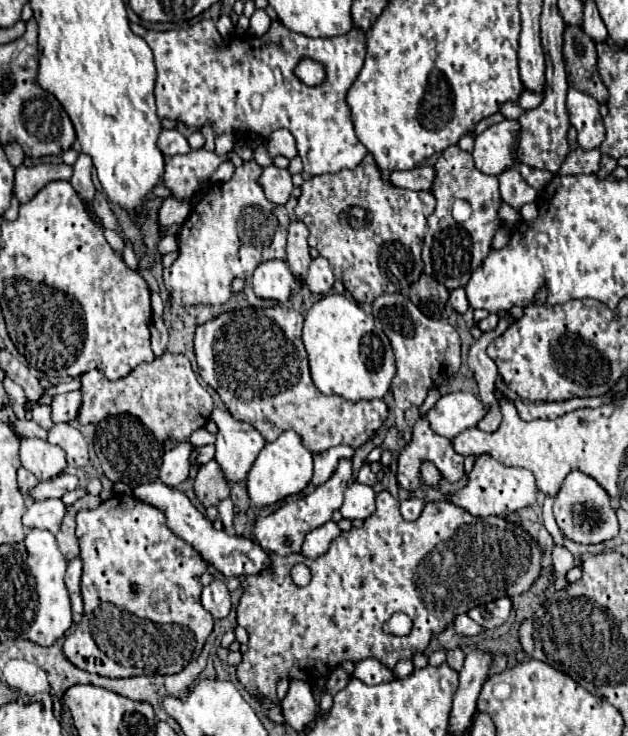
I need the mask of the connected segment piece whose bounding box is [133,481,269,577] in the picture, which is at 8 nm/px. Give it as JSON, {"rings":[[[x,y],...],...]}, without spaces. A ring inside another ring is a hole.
{"rings":[[[153,481],[153,483],[143,483],[143,485],[137,485],[133,489],[133,495],[151,505],[151,507],[157,507],[159,511],[165,513],[167,517],[167,525],[169,529],[179,535],[183,541],[191,543],[199,553],[201,557],[211,563],[217,571],[221,571],[225,577],[241,577],[241,575],[255,575],[259,571],[263,571],[265,567],[269,567],[269,557],[267,553],[253,541],[253,539],[247,539],[247,537],[241,537],[241,535],[229,535],[227,531],[217,531],[213,527],[213,523],[201,515],[193,505],[191,501],[187,499],[185,493],[173,489],[173,487],[167,487],[165,483],[161,481]]]}

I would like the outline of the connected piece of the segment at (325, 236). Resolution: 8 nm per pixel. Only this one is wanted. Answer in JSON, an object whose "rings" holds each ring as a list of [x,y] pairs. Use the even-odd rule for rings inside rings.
{"rings":[[[367,155],[357,169],[311,177],[303,183],[301,191],[295,215],[311,231],[309,247],[315,247],[319,255],[329,261],[335,279],[343,281],[345,289],[357,303],[373,303],[383,293],[407,293],[419,279],[423,273],[421,247],[427,231],[427,217],[435,209],[435,197],[431,191],[409,191],[383,181],[373,155]]]}

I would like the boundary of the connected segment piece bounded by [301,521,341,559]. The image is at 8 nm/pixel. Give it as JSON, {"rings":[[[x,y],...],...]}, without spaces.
{"rings":[[[333,521],[325,523],[323,527],[317,527],[315,531],[309,531],[309,533],[307,533],[307,539],[305,539],[305,543],[303,543],[301,553],[303,553],[305,557],[311,557],[311,559],[325,555],[327,549],[329,549],[329,545],[331,545],[331,541],[333,541],[339,533],[341,533],[341,531],[339,531],[339,527],[337,527]]]}

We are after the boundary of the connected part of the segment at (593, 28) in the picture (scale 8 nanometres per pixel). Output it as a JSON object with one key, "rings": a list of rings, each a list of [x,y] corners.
{"rings":[[[585,1],[583,3],[583,29],[595,41],[605,41],[607,39],[607,29],[605,29],[605,23],[603,23],[597,7],[595,7],[595,1]]]}

